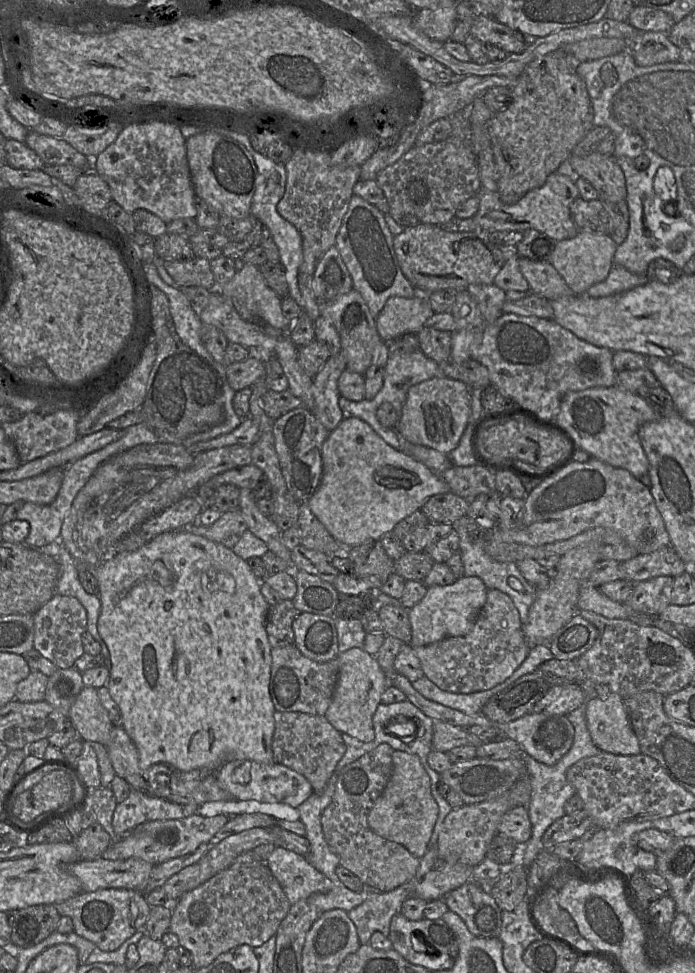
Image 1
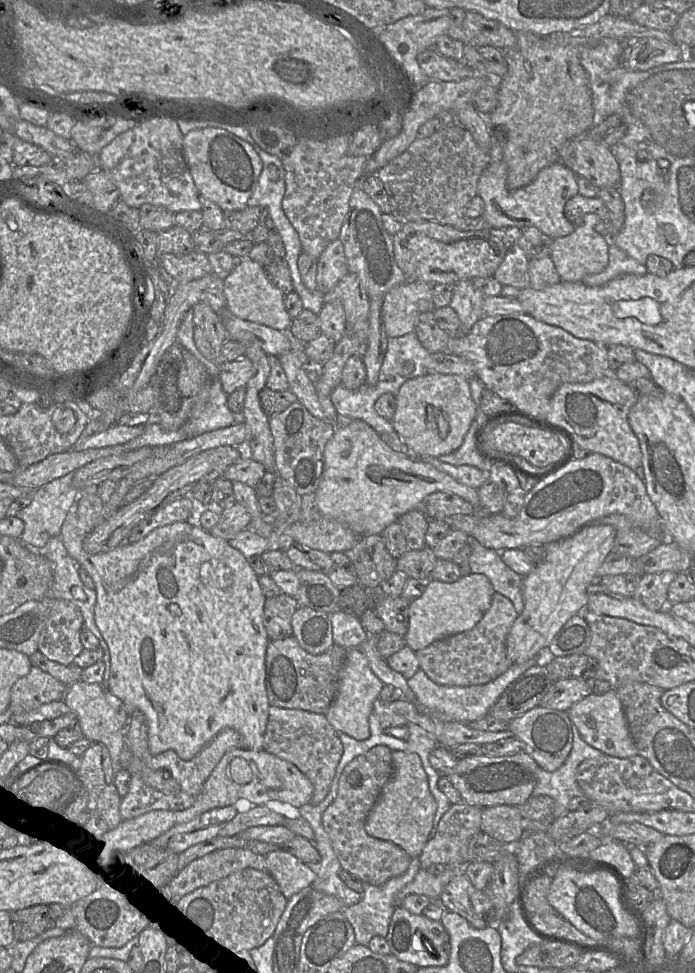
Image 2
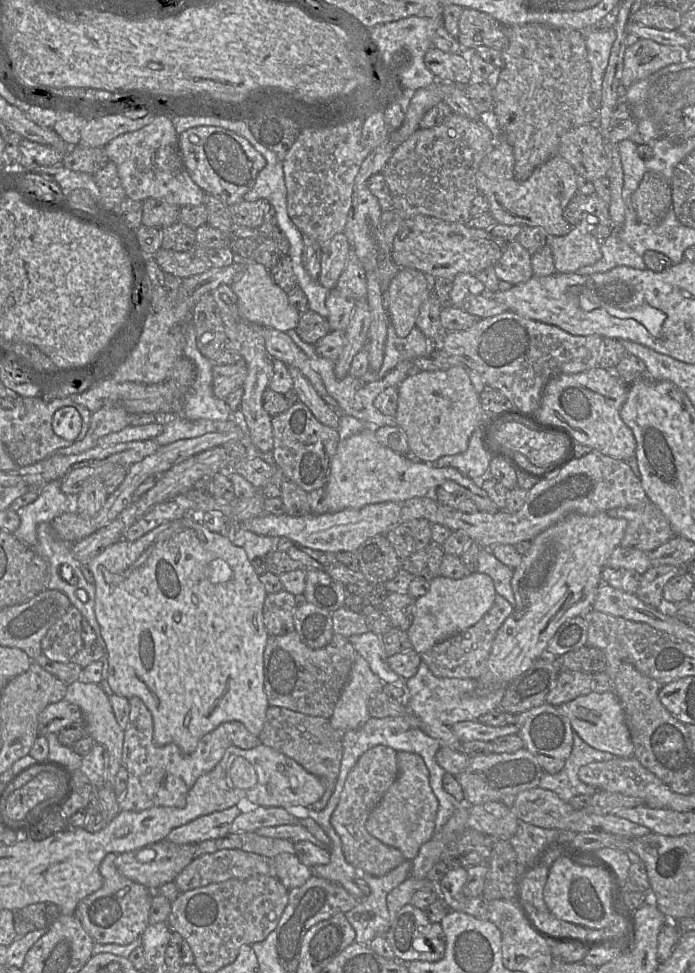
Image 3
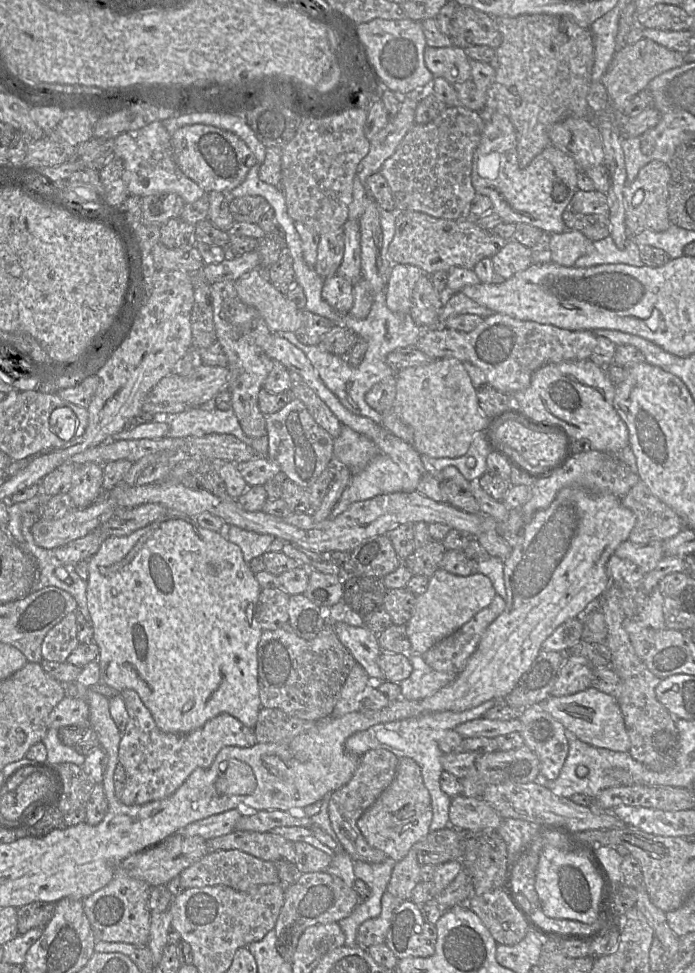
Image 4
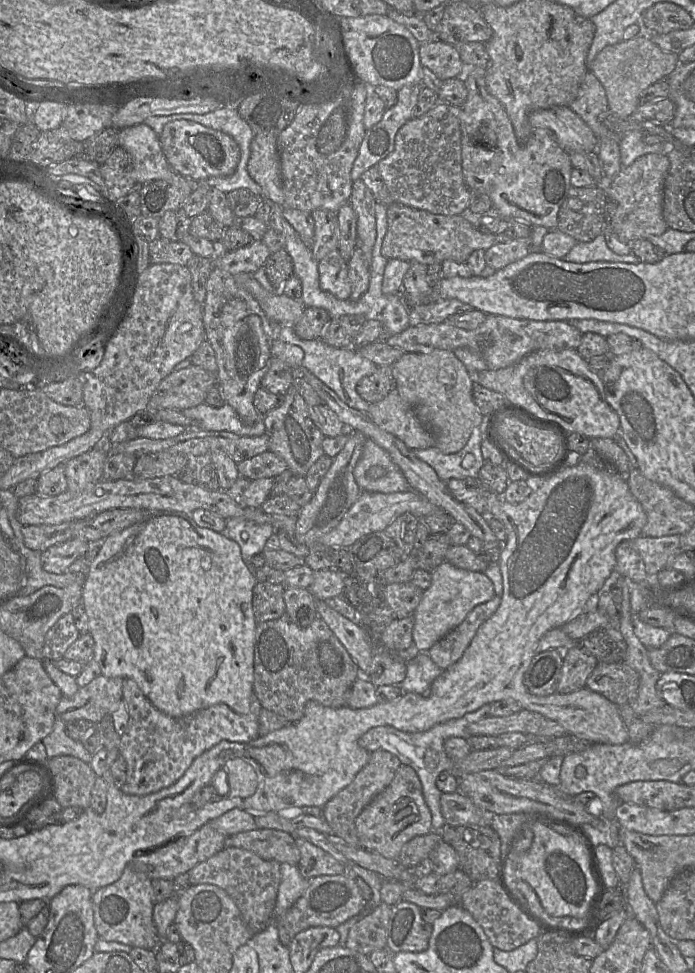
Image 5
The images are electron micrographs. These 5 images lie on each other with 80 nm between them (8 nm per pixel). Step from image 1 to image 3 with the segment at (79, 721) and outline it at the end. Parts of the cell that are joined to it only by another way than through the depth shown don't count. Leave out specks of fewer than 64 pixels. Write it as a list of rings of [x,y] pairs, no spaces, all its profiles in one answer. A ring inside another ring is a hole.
[[[77,680],[67,685],[64,700],[77,705],[81,709],[87,734],[97,744],[102,745],[106,749],[108,753],[108,769],[106,772],[106,781],[103,786],[113,788],[114,790],[115,776],[122,765],[124,731],[116,721],[108,695],[101,688],[100,684],[82,683]]]

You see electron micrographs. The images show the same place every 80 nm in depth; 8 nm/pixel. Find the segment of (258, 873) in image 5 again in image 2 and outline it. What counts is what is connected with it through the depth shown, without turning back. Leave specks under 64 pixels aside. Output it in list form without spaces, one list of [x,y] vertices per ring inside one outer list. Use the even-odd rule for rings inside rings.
[[[243,848],[215,850],[190,862],[176,872],[167,884],[172,893],[180,897],[245,868],[267,871],[266,856]]]

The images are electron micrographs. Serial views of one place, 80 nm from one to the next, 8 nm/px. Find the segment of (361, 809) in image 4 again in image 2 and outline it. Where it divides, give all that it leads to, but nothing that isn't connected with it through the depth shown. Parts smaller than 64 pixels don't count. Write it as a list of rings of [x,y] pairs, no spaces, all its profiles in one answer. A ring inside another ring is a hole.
[[[385,745],[374,746],[354,758],[344,768],[338,784],[337,797],[322,816],[323,827],[328,833],[342,869],[357,876],[362,882],[375,886],[404,874],[412,859],[398,845],[371,837],[365,830],[366,818],[393,774],[392,750]]]

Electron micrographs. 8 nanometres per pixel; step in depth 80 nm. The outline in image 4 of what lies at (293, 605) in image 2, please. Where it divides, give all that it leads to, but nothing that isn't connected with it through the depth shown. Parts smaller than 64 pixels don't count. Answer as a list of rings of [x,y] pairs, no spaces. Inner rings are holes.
[[[263,588],[256,605],[256,619],[262,630],[277,630],[289,623],[290,596],[281,588]]]

